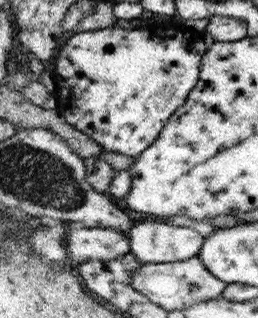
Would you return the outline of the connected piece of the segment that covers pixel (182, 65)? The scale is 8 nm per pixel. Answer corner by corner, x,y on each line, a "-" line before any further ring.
178,23
130,30
114,26
74,34
60,51
54,66
58,83
54,96
58,110
70,124
97,140
104,151
138,158
154,146
176,112
191,98
200,82
209,47
205,32

